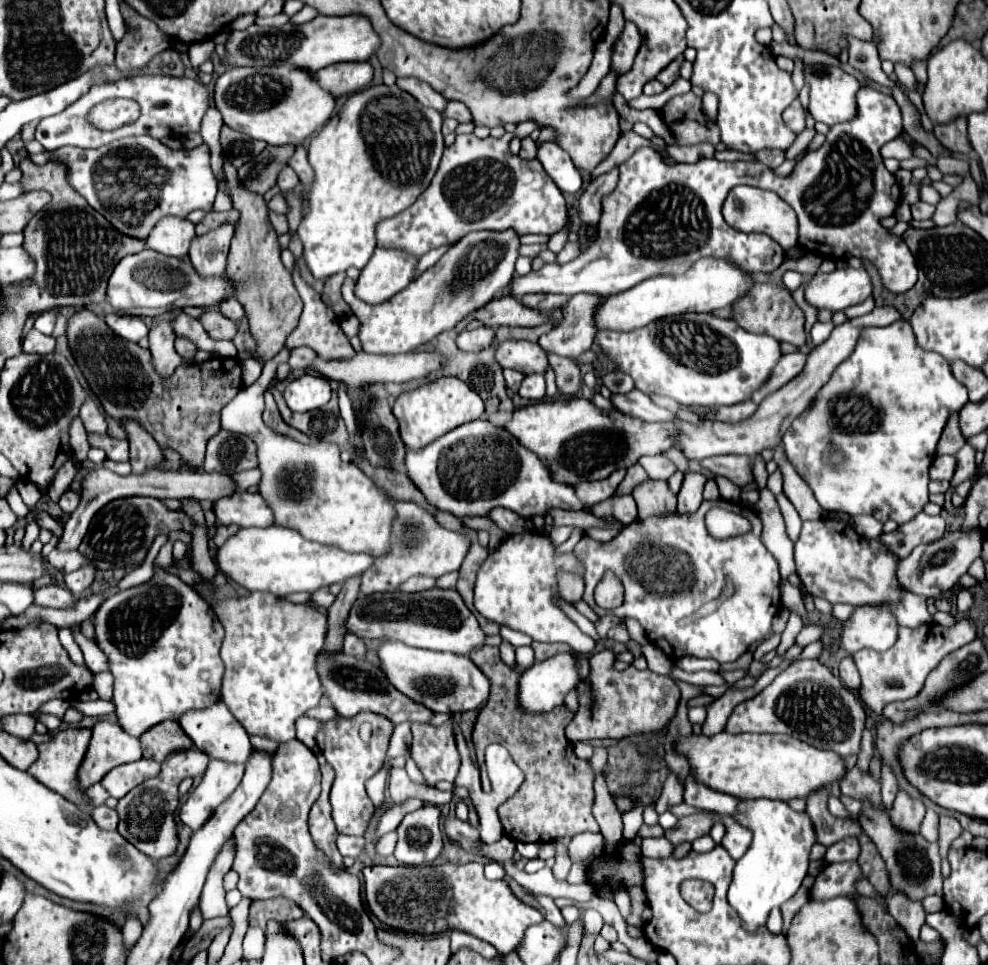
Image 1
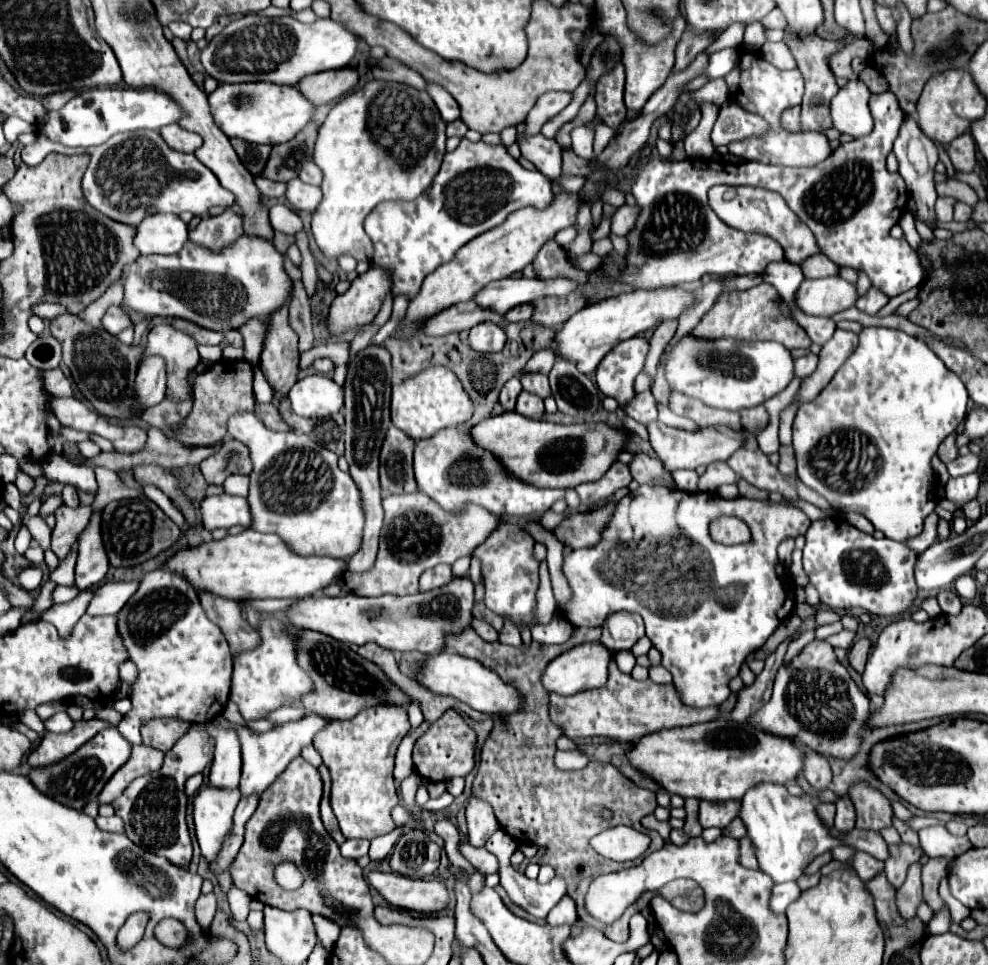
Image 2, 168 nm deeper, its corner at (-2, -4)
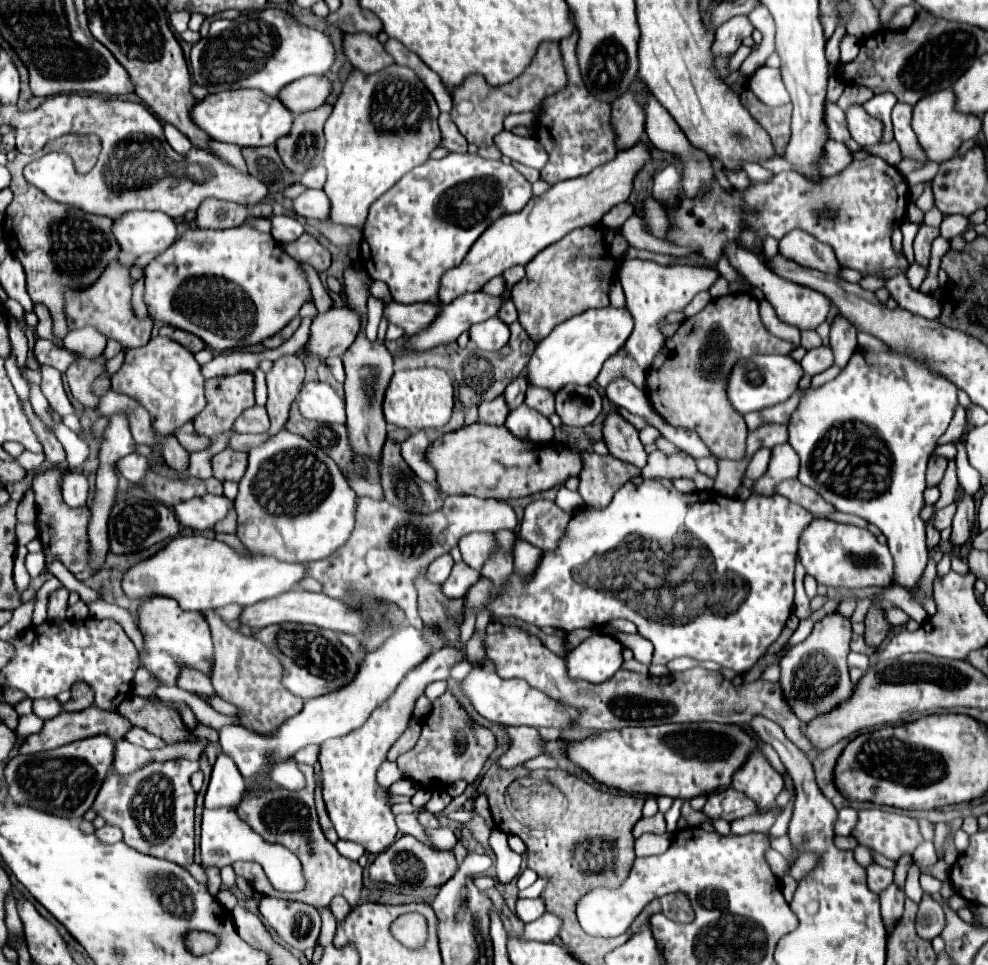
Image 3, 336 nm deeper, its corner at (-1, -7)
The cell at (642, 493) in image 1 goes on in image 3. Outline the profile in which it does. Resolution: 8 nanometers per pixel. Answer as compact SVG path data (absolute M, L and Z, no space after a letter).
M609 412L603 420L603 442L615 458L639 468L647 464L647 452L639 440L639 430L617 412Z

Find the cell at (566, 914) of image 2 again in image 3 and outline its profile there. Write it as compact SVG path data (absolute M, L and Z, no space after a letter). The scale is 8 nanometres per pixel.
M545 912L541 918L537 918L531 924L525 924L525 930L521 934L523 940L541 940L541 942L549 942L555 936L559 936L559 928L561 928L561 920L555 914Z

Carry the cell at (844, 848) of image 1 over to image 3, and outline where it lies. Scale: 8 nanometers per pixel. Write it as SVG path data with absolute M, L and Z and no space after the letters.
M873 864L867 868L867 884L871 892L881 894L891 882L893 882L893 870L883 868L879 864Z

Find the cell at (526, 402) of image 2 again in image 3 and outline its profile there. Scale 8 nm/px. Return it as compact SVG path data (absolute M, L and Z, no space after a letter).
M527 404L519 406L515 412L509 412L505 426L515 436L529 440L533 444L549 444L553 440L551 422L533 408L527 408Z

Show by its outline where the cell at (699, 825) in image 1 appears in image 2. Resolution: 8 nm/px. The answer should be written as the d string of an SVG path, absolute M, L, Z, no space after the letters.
M700 801L700 813L698 813L698 823L702 829L708 827L720 827L724 829L738 813L740 801Z

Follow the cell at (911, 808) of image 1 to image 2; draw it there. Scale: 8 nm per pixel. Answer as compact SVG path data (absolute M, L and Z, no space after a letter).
M900 841L900 843L888 845L888 851L890 851L890 857L884 863L884 871L886 871L888 881L898 889L906 879L908 867L920 859L922 849Z

